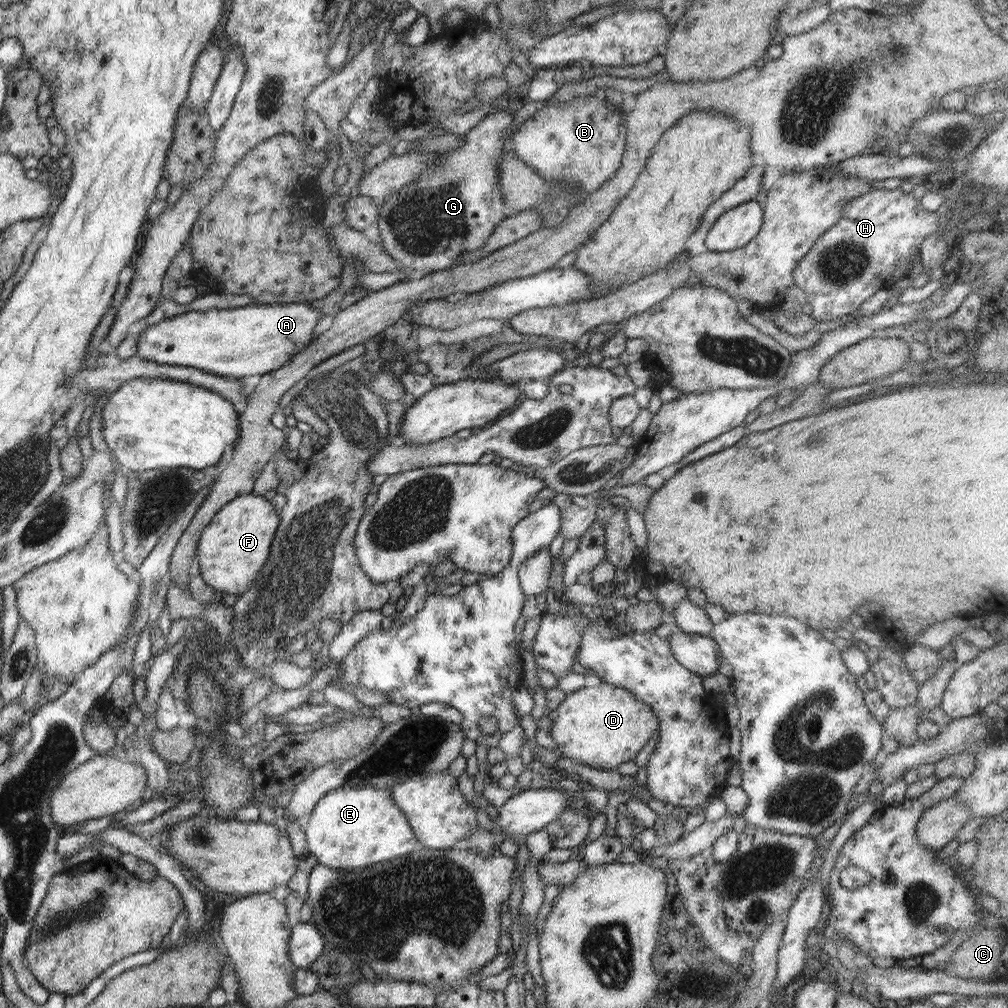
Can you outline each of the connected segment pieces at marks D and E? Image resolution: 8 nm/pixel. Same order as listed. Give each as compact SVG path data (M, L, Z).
M602 682L598 687L584 686L573 693L566 694L564 701L554 711L549 735L554 739L564 758L600 770L616 770L620 764L634 761L640 749L654 734L657 734L658 723L653 710L647 704L633 698L629 690Z
M343 786L327 792L307 817L305 837L320 864L338 870L368 868L419 848L406 815L392 804L389 789Z

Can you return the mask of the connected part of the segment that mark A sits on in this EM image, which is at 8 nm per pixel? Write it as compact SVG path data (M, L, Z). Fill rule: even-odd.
M307 303L252 304L206 312L192 310L148 326L138 338L137 355L161 365L192 367L227 379L263 375L282 368L294 355L303 351L302 346L307 346L313 340L314 328L321 318L323 314Z

